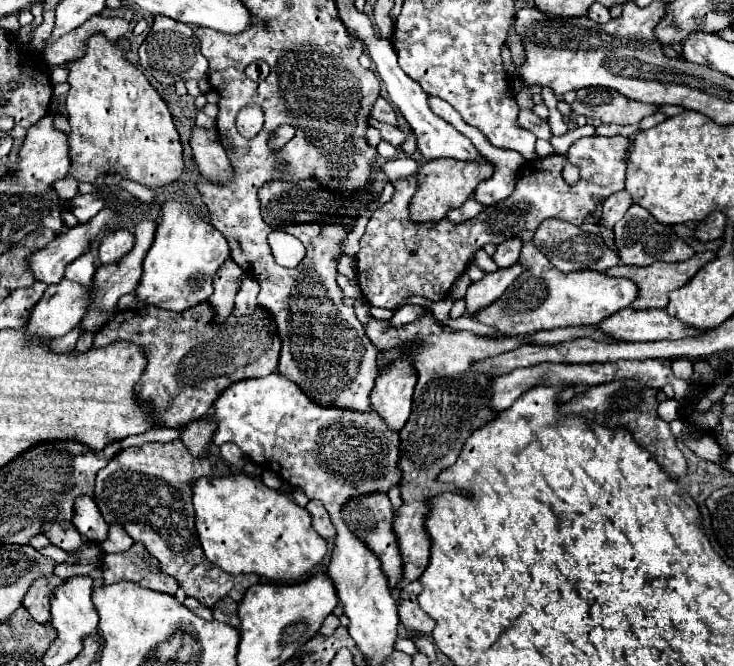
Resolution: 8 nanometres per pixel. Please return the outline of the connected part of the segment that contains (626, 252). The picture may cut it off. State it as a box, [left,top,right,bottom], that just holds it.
[613,206,695,266]

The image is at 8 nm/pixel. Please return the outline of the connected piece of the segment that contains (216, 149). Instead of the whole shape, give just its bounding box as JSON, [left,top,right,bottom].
[189,126,233,182]

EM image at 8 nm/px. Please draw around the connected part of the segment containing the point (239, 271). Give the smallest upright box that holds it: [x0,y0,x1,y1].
[209,260,245,324]

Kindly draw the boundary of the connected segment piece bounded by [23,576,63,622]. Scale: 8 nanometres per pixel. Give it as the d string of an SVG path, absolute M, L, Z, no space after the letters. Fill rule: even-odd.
M51 576L51 578L37 578L29 586L23 598L23 606L33 616L35 622L49 622L49 596L51 596L51 590L61 582L63 582L61 578Z

